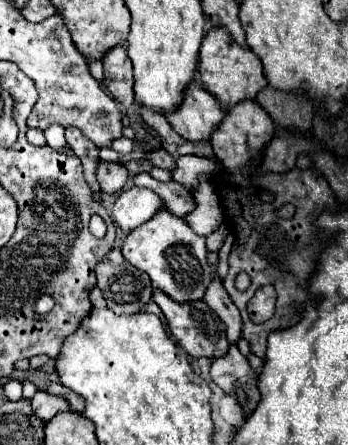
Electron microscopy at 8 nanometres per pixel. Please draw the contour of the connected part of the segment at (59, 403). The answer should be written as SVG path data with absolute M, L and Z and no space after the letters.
M37 389L37 393L33 395L31 403L33 403L35 415L39 415L39 419L45 419L45 421L49 421L49 419L53 419L57 413L69 409L69 403L67 403L65 397L51 395L51 393L43 391L43 389Z

